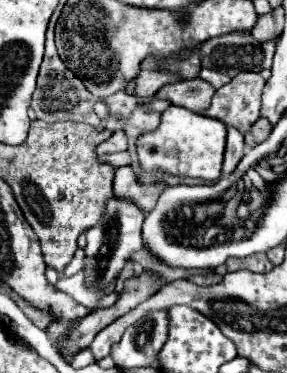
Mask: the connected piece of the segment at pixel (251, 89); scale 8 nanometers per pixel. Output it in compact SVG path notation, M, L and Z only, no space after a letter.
M238 73L228 85L214 93L210 107L202 115L236 127L240 133L248 133L260 117L260 95L264 83L266 81L260 73Z

